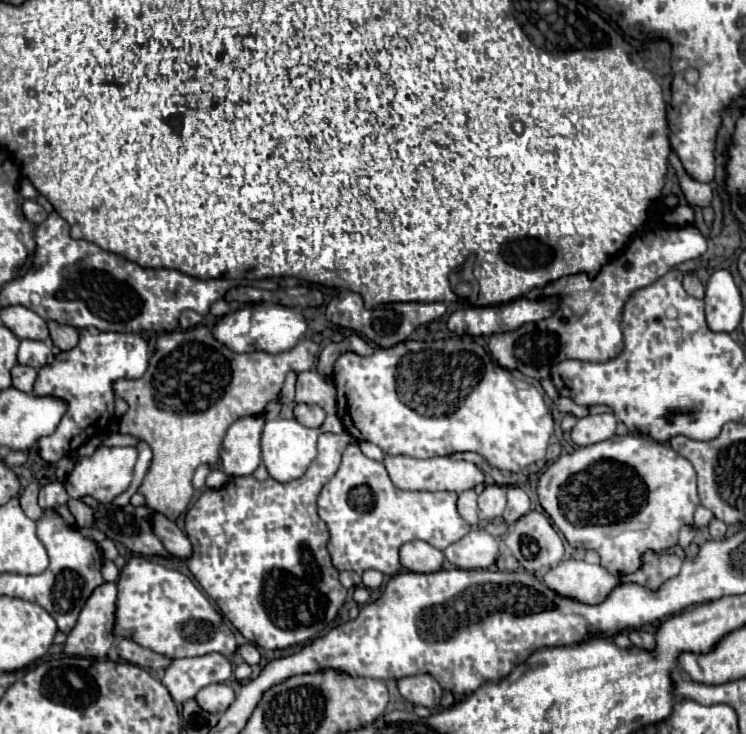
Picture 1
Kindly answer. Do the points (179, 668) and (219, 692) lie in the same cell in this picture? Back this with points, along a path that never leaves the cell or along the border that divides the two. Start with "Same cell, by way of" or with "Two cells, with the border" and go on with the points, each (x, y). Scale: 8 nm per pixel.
Two cells, with the border (195, 698), (195, 696), (198, 694), (198, 691), (206, 687), (206, 685), (230, 681)

